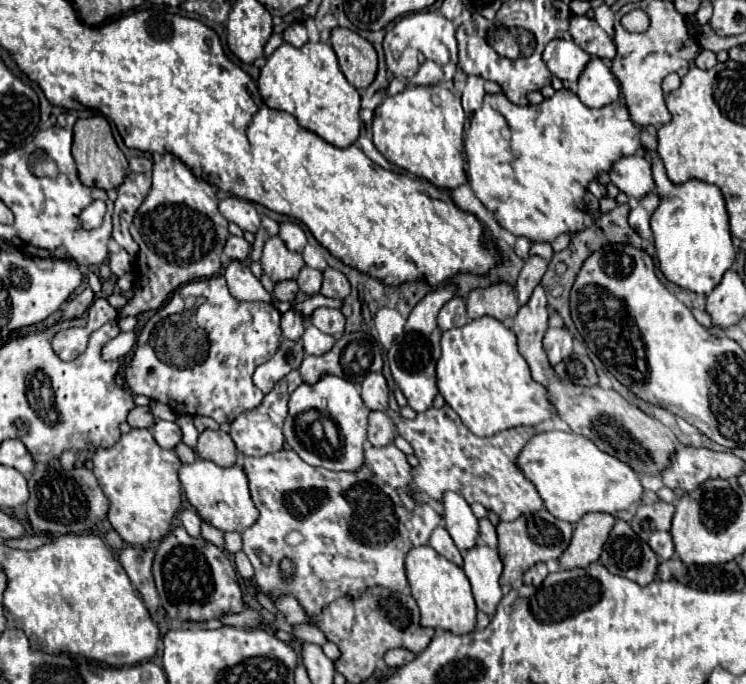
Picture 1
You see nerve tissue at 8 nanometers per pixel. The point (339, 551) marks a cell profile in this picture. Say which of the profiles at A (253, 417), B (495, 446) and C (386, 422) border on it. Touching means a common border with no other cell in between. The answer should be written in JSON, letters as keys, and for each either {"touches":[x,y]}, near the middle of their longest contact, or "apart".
{"A":{"touches":[262,455]},"B":{"touches":[412,492]},"C":{"touches":[381,446]}}

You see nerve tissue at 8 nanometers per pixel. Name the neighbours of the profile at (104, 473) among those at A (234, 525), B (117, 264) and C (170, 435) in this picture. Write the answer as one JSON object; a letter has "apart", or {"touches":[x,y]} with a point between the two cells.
{"A":{"touches":[180,483]},"B":"apart","C":{"touches":[157,442]}}

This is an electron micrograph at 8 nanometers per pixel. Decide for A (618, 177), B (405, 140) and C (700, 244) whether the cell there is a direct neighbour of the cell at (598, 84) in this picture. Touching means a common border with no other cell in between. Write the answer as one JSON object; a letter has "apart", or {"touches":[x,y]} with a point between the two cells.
{"A":"apart","B":"apart","C":"apart"}

